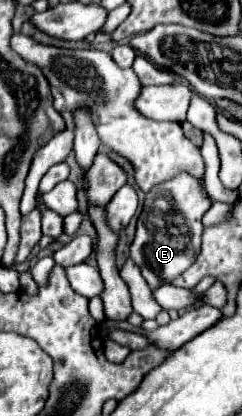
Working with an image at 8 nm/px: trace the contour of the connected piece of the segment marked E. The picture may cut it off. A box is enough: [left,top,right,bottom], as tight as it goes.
[130,172,212,288]

